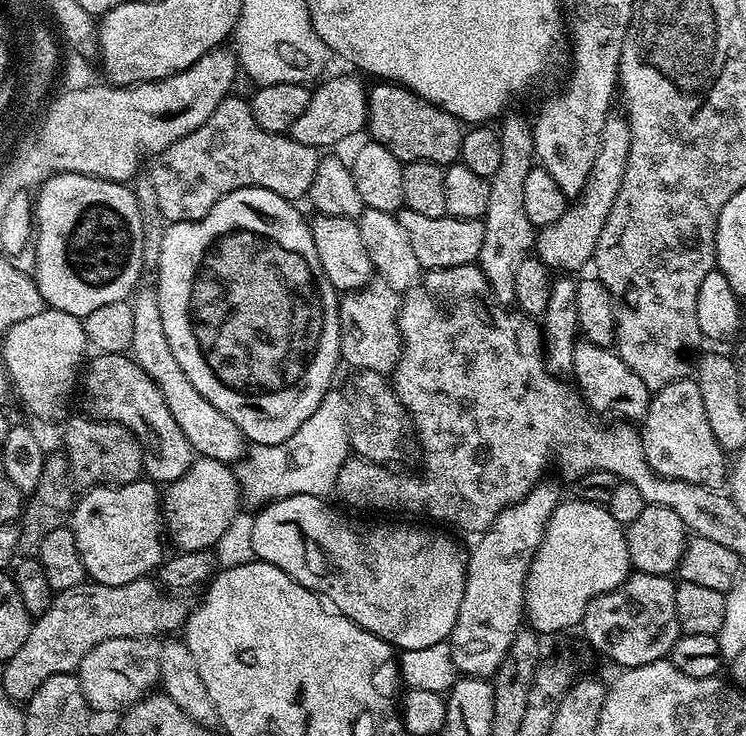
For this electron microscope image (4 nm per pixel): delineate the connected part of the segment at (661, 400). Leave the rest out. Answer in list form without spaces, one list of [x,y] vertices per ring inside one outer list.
[[[695,379],[675,380],[655,389],[638,431],[646,462],[660,476],[667,480],[685,480],[703,488],[725,487],[730,464],[714,438],[714,430],[710,430],[706,406],[702,406],[702,390],[698,390]]]

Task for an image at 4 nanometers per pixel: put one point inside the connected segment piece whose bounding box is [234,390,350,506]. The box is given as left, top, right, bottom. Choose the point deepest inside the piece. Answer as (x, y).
(307, 465)

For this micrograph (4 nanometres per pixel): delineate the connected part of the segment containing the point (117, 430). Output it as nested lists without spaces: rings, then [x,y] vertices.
[[[87,414],[69,415],[63,421],[63,451],[68,458],[68,472],[81,489],[87,490],[97,486],[129,484],[141,479],[144,471],[140,443],[134,438],[126,426],[115,424],[109,420],[93,420]]]

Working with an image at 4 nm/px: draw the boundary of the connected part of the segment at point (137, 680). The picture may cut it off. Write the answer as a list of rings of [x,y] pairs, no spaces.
[[[139,636],[138,638],[110,638],[106,642],[98,642],[86,658],[82,658],[78,669],[82,694],[86,698],[89,709],[96,712],[123,713],[137,704],[153,691],[152,687],[160,684],[160,644],[155,639]]]

